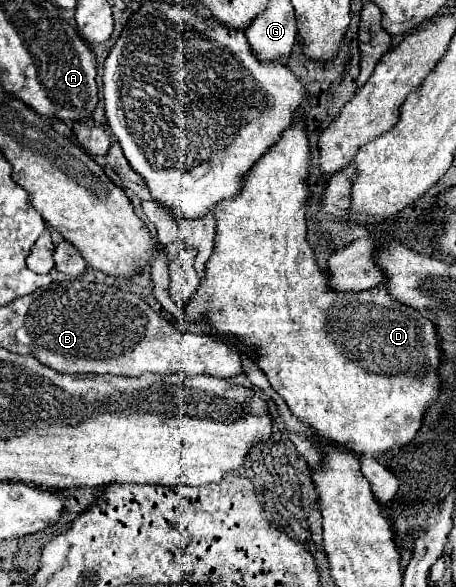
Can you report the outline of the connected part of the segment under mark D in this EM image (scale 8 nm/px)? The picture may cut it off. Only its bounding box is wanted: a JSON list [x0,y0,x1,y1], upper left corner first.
[186,119,440,453]

